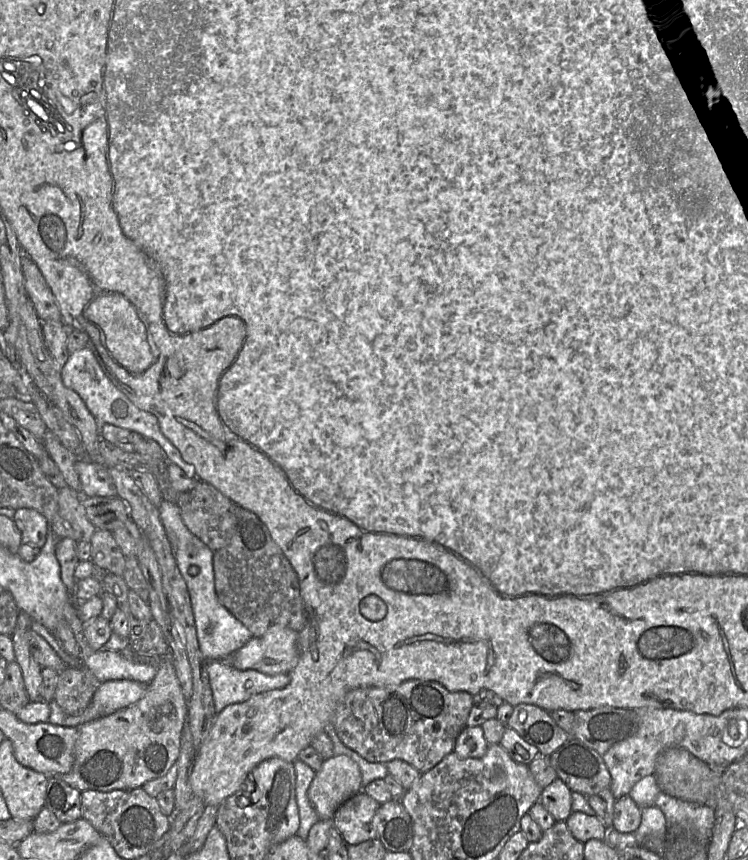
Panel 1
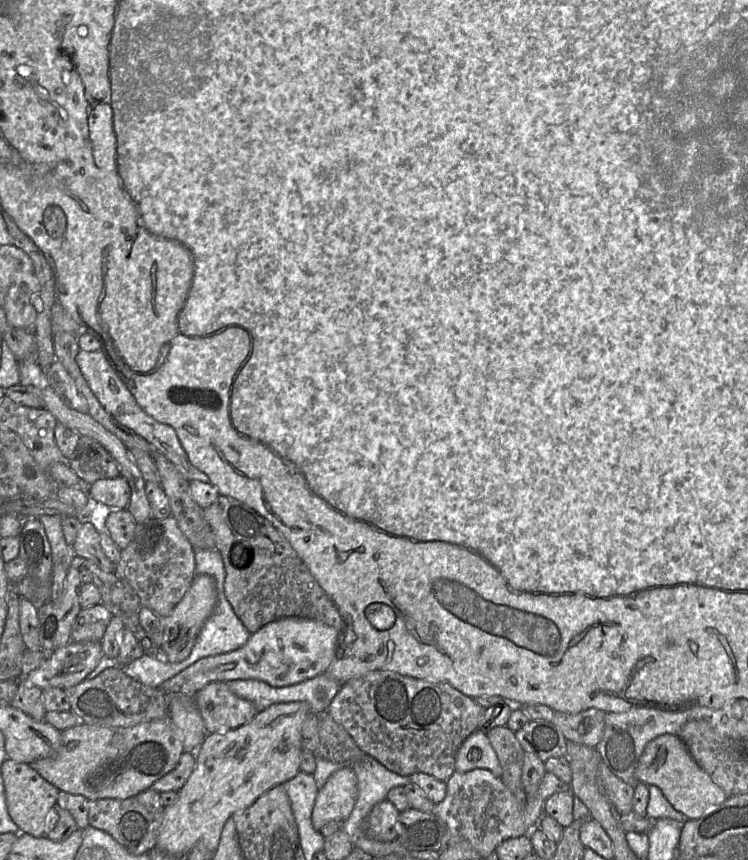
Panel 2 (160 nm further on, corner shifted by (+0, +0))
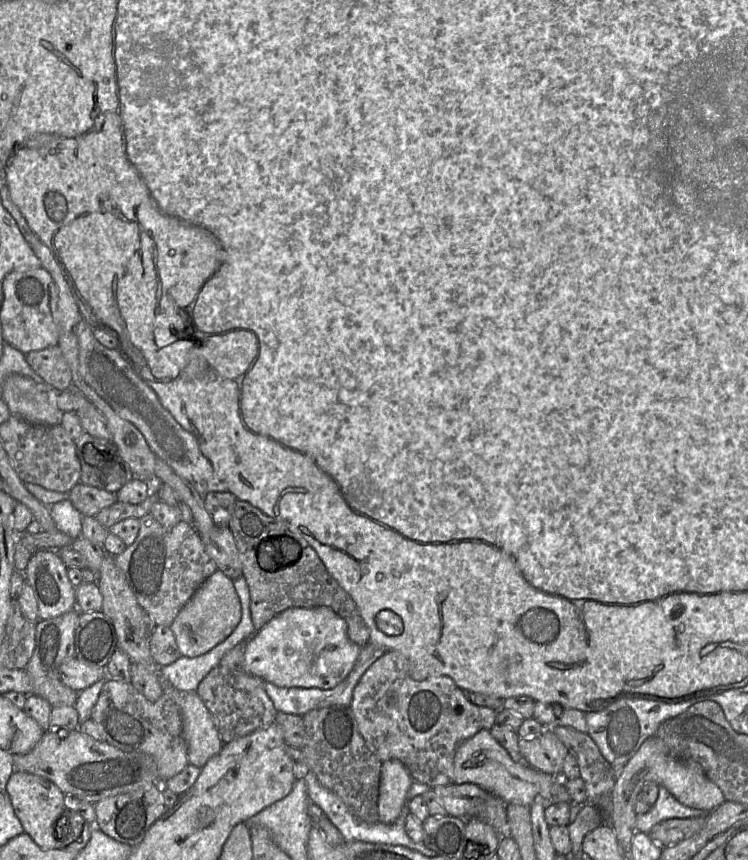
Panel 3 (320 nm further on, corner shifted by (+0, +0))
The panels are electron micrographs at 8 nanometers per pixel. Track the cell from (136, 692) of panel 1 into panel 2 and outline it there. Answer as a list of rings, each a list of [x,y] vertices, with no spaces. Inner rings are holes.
[[[286,617],[263,626],[251,634],[239,649],[200,659],[195,664],[163,682],[159,689],[166,694],[196,695],[212,682],[254,679],[272,687],[298,684],[323,675],[336,657],[340,632],[320,621]]]

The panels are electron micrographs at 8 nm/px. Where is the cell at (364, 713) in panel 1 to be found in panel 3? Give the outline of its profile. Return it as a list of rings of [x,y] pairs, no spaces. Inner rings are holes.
[[[388,651],[365,671],[354,689],[350,708],[370,750],[382,762],[390,759],[401,761],[415,782],[427,784],[430,788],[454,783],[457,747],[480,730],[490,730],[495,725],[497,715],[497,711],[490,707],[478,706],[469,701],[467,693],[448,676],[413,679],[409,661],[398,651]]]

